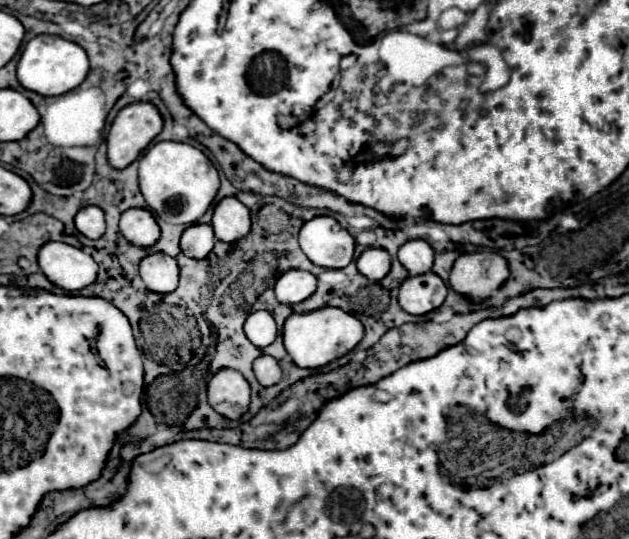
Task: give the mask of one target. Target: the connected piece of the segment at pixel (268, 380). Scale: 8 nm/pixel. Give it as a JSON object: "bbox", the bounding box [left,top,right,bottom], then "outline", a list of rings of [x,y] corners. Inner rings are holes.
{"bbox":[254,355,284,387],"outline":[[[270,355],[258,357],[258,361],[254,361],[254,375],[256,375],[258,383],[264,385],[264,387],[276,385],[276,383],[280,383],[282,377],[284,377],[278,361],[276,361],[274,357],[270,357]]]}

